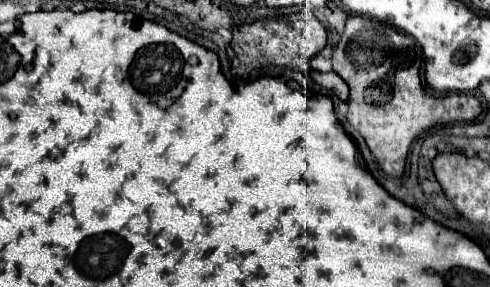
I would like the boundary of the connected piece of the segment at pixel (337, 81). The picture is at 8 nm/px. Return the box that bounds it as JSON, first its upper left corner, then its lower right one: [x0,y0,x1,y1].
[312,71,348,101]

